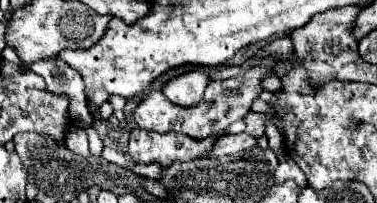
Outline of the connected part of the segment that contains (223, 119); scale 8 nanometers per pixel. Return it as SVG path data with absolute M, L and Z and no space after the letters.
M250 64L242 74L228 78L228 80L218 80L218 82L210 82L206 88L206 94L202 98L202 102L198 102L192 108L182 108L176 106L172 102L168 102L168 98L158 92L158 90L148 90L142 100L138 102L138 106L134 108L134 122L144 128L144 130L152 130L152 132L180 132L186 134L190 138L208 138L214 132L226 130L232 122L242 120L248 112L252 102L262 94L264 86L262 80L266 76L274 74L274 66L276 64Z

